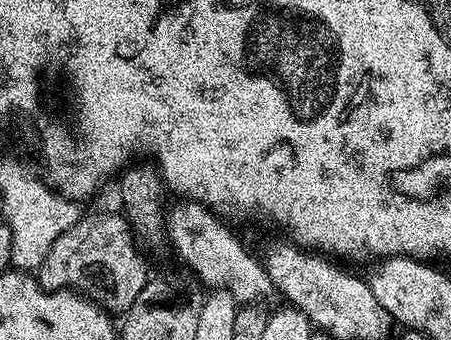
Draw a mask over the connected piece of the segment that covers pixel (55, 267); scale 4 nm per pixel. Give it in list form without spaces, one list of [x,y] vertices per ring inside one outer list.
[[[86,213],[71,228],[67,228],[67,232],[63,232],[59,240],[55,240],[51,252],[47,252],[43,260],[39,271],[41,287],[45,290],[78,291],[114,315],[124,315],[125,311],[131,308],[131,304],[135,304],[135,296],[139,296],[139,292],[143,292],[143,288],[151,281],[151,274],[149,274],[149,262],[137,247],[138,239],[135,237],[133,227],[129,225],[128,218],[120,213],[117,214]]]

